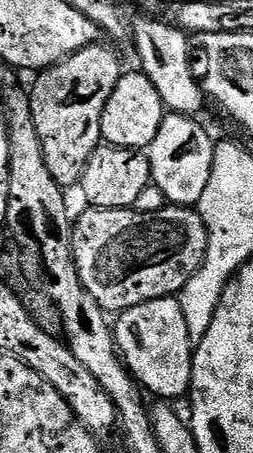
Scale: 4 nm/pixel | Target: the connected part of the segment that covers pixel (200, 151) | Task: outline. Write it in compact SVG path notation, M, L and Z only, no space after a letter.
M171 112L165 113L162 124L158 128L158 136L154 136L151 146L146 150L152 164L152 180L155 189L160 189L168 197L169 203L178 206L195 207L199 203L202 192L206 192L206 183L210 181L210 168L214 164L216 142L196 122L198 121L195 117Z

